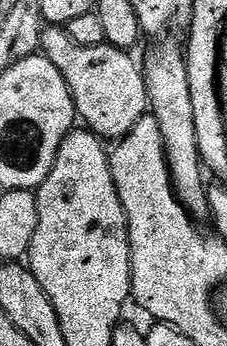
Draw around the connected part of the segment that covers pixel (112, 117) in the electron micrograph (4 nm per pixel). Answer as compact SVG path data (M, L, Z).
M50 25L42 32L41 54L45 55L64 77L72 93L79 120L103 141L123 139L148 113L150 98L146 92L143 68L130 51L121 51L108 42L100 45L76 45L65 29Z

